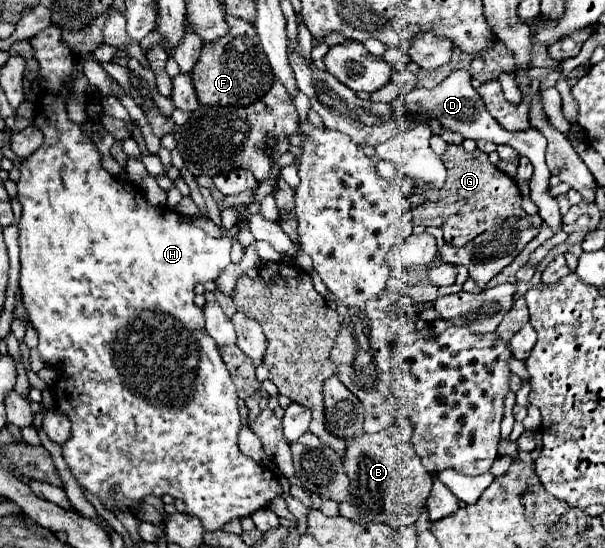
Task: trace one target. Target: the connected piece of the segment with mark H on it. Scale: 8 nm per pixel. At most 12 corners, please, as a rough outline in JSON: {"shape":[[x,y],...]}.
{"shape":[[30,38],[20,288],[108,510],[204,532],[282,494],[194,286],[232,238],[150,206]]}

